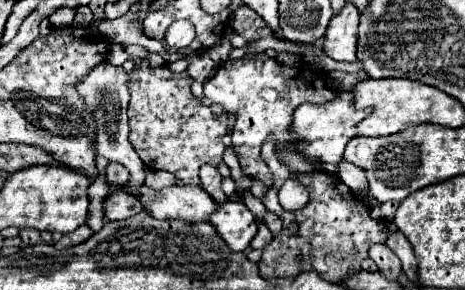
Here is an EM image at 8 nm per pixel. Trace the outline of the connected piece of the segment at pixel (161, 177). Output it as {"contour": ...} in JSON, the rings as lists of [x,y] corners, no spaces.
{"contour":[[[150,170],[146,174],[146,186],[158,190],[158,188],[164,188],[164,186],[172,186],[176,184],[176,178],[170,174],[170,172],[154,172]]]}

